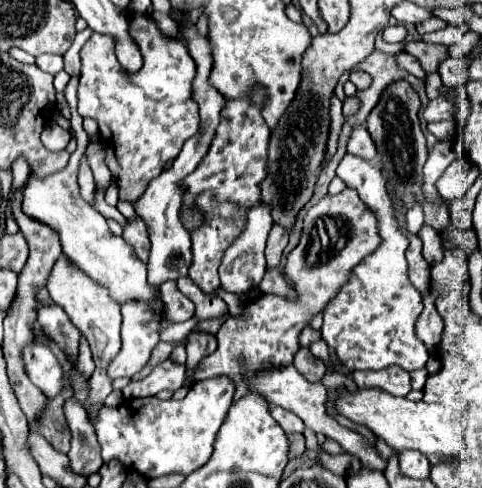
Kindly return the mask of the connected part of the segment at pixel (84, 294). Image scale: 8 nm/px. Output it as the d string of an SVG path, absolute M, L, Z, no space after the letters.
M61 256L49 276L47 282L47 290L53 298L55 304L59 304L67 316L71 318L71 322L79 328L79 332L87 338L93 360L95 360L95 372L89 380L89 392L87 392L87 404L89 406L99 406L107 396L114 390L111 378L105 376L105 366L109 364L109 360L113 360L119 350L121 350L121 336L119 336L119 326L121 326L121 312L115 306L115 302L109 298L107 290L101 288L99 284L95 284L89 276L85 276L79 268L75 268L65 256Z

